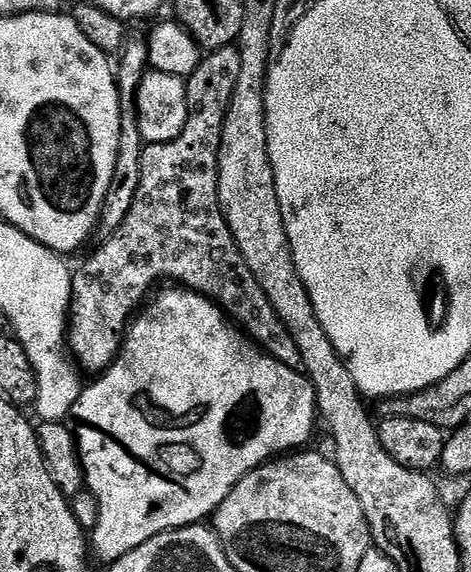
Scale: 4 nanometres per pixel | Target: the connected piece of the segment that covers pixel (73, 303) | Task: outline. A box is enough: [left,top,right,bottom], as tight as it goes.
[66,47,302,371]

